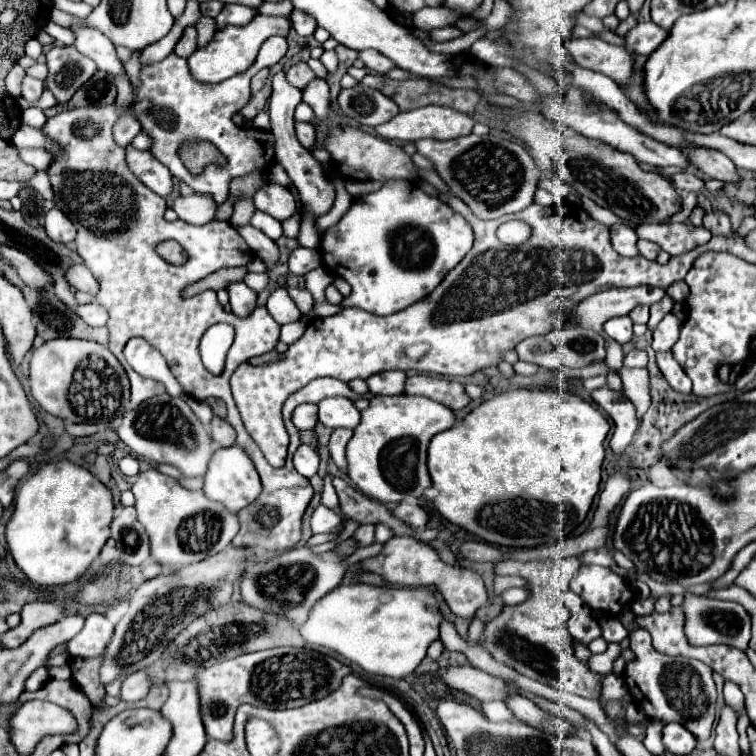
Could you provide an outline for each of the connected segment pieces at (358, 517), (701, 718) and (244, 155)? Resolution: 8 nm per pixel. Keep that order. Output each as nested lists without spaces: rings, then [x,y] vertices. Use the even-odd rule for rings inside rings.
[[[332,479],[332,485],[338,493],[340,499],[340,509],[348,519],[354,519],[356,523],[386,523],[392,527],[396,535],[410,535],[412,529],[406,527],[404,523],[398,523],[398,519],[392,517],[392,513],[378,501],[372,501],[364,497],[360,491],[348,487],[344,479]]]
[[[644,629],[630,633],[630,647],[634,649],[636,659],[626,665],[624,683],[634,703],[638,703],[638,707],[642,707],[650,719],[660,719],[664,723],[672,721],[682,723],[684,727],[690,727],[694,735],[698,735],[698,741],[708,739],[716,717],[716,697],[718,697],[712,679],[712,669],[696,659],[668,657],[658,653],[652,647],[650,633]]]
[[[268,37],[258,53],[258,59],[254,65],[248,67],[248,71],[238,73],[236,77],[230,77],[222,83],[200,83],[190,75],[188,63],[182,57],[176,57],[174,53],[168,55],[164,61],[146,65],[140,71],[140,87],[134,87],[134,115],[140,121],[144,131],[150,131],[150,137],[154,139],[154,151],[152,155],[162,161],[170,173],[184,181],[188,187],[192,187],[200,195],[212,195],[216,203],[224,203],[228,199],[228,183],[232,177],[244,177],[252,171],[264,171],[268,165],[274,163],[275,138],[272,132],[256,129],[253,133],[245,131],[244,127],[236,127],[232,123],[232,115],[244,107],[250,99],[250,79],[264,67],[276,65],[288,45],[284,37]],[[186,141],[210,141],[226,159],[226,167],[210,165],[202,175],[192,175],[178,151],[182,143]]]

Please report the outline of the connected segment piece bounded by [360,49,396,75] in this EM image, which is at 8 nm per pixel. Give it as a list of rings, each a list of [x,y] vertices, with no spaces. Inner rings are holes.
[[[374,49],[360,51],[360,59],[364,61],[364,65],[366,65],[370,71],[376,71],[376,73],[380,73],[380,75],[386,75],[388,71],[396,69],[396,65],[394,65],[394,63],[390,63],[390,59],[388,59],[388,57],[380,55],[380,53],[378,53],[378,51],[374,51]]]

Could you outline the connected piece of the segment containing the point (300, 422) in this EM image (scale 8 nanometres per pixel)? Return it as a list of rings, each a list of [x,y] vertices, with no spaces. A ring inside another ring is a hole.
[[[300,405],[296,411],[294,411],[294,425],[302,431],[302,429],[314,429],[316,423],[318,423],[318,407],[316,405]]]

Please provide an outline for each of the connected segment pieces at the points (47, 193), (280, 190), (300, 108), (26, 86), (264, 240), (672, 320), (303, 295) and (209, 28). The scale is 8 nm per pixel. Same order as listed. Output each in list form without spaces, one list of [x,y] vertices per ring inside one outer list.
[[[38,171],[38,173],[36,173],[36,183],[28,181],[28,185],[30,185],[30,187],[36,185],[36,191],[38,191],[44,199],[52,199],[52,197],[54,197],[54,193],[50,191],[50,181],[46,179],[46,173],[44,173],[44,171]]]
[[[266,183],[254,195],[254,205],[256,205],[256,209],[272,215],[280,223],[298,213],[298,205],[296,205],[296,199],[292,197],[292,193],[286,187],[278,187],[274,183]]]
[[[303,101],[296,107],[294,119],[297,121],[311,122],[315,118],[311,107]]]
[[[26,75],[26,77],[22,79],[22,97],[24,97],[24,99],[28,99],[28,101],[40,99],[42,89],[44,89],[44,83],[42,83],[40,79],[34,79],[34,77],[30,77],[30,75]]]
[[[242,225],[242,227],[234,227],[234,229],[250,245],[250,249],[266,263],[268,269],[276,263],[276,259],[278,259],[278,247],[276,247],[276,243],[270,237],[266,237],[262,231],[258,231],[258,229],[250,227],[250,225]]]
[[[672,312],[656,325],[654,329],[654,341],[652,341],[652,349],[658,351],[670,351],[670,347],[678,341],[680,335],[680,325],[682,322]]]
[[[288,287],[288,293],[290,293],[290,297],[294,299],[294,303],[298,305],[298,309],[300,309],[304,315],[314,307],[312,295],[306,293],[306,291],[302,291],[300,287]]]
[[[200,17],[194,27],[198,31],[198,49],[206,47],[212,41],[212,35],[214,35],[214,29],[216,29],[216,21],[212,17]]]

